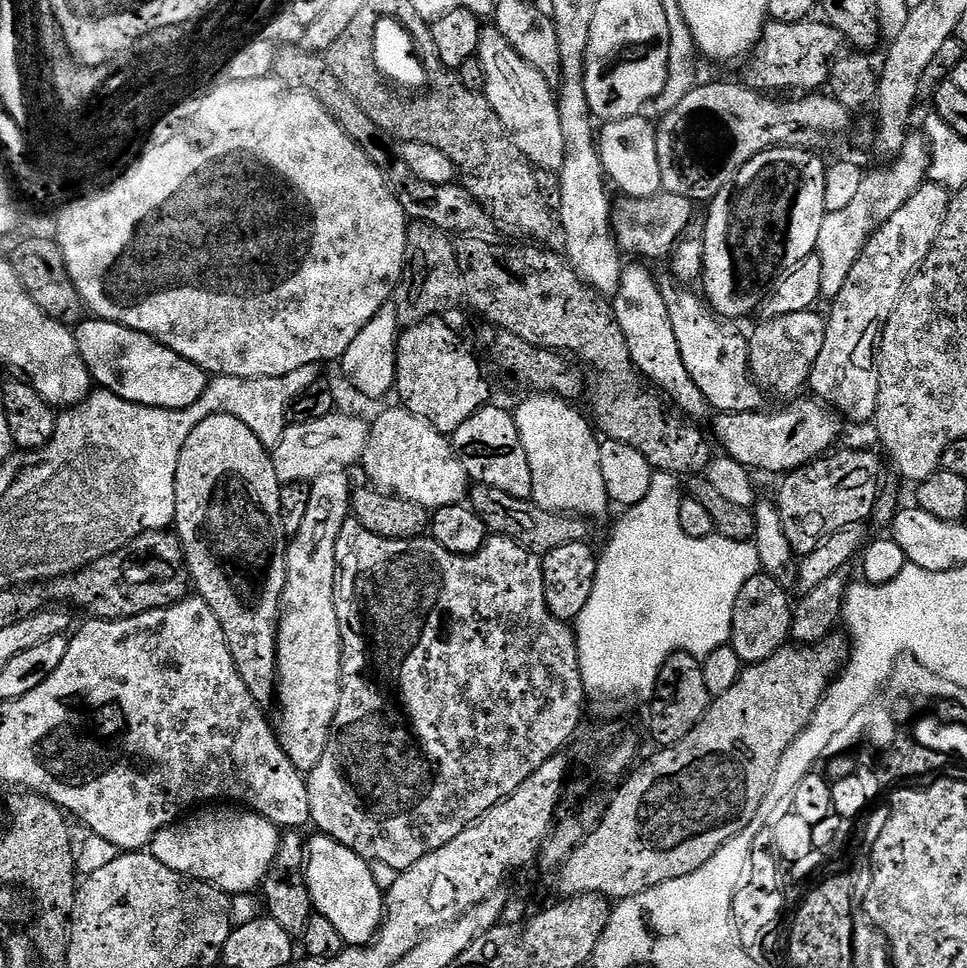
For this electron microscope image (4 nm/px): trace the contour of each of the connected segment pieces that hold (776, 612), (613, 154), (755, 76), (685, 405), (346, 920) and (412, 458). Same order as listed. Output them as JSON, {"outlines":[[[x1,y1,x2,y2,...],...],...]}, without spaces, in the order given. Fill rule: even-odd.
{"outlines":[[[757,574,738,590,738,602,734,602,732,638,730,647,745,665,757,664,780,651,789,643,792,634,793,601,788,601,789,589,774,578]],[[639,115,605,123,598,132,598,147,600,161,604,164,607,179,613,185,616,183,628,195,628,198,648,200,661,191,656,128,653,121]],[[827,22,812,24,765,23,764,35,751,53,752,69,748,76,751,87,756,90,768,88,804,88,800,90,820,90,829,83,834,61,841,55,842,37,839,30]],[[632,263,636,264,630,265,629,268,627,265,620,273,620,291,614,300,616,326,622,330,626,338,626,346,630,346,632,363,637,373,645,381,653,380,657,384,655,387,669,401,672,399,677,404,675,407,685,417,704,416,710,412,709,402,702,394,702,390,694,386,686,370,686,362,682,362,682,354,678,350,678,338,674,338,674,330,670,326,664,296,660,293,657,279,653,279,651,274,643,268,645,267,643,263]],[[316,834,313,840,309,839,306,844,306,863,302,869,304,883,308,885,308,893,312,899,312,907,321,916,325,916,335,928,338,934,342,934,345,945,362,946,371,943,380,928,380,921,384,917,384,897,382,884,376,881,376,876,372,873,373,865,367,860,363,860,354,850,342,846,337,840,332,840,329,836]],[[395,406,389,412,384,412,376,421,371,421,368,434,368,445,364,448,362,465,364,472,369,476,375,487,389,493,406,498,415,504,421,504,424,508,435,510,451,504,464,504,470,492,468,472,463,468,458,459,449,437,438,431,430,422,418,418,403,406]]]}

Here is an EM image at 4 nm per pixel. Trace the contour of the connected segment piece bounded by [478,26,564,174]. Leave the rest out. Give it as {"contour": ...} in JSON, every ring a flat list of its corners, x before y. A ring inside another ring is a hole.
{"contour":[[494,26,485,27,480,33,478,59,482,62,482,70,486,70,483,95,487,96,494,114,498,114,514,146,518,146,528,163,537,169,559,173,564,164,562,118,558,98,550,82,531,68]]}

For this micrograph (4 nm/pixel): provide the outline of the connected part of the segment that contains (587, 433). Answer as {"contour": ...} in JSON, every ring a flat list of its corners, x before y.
{"contour":[[555,394,529,397,514,408,514,415,532,475,532,503,581,518,602,515,610,508,610,501,599,465,601,441,589,417]]}

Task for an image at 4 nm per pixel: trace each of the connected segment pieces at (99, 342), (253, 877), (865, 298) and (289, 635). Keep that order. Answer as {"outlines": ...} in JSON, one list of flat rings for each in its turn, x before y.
{"outlines":[[[84,318,75,325,74,335,78,354,82,358,82,362,86,362,88,373,92,375,93,381,101,389,105,386,112,386,114,395,126,402,134,402,151,408,185,408,194,406,194,402,198,402,198,398,202,398,208,385,209,373,202,371,194,362,182,358,162,342,158,342,152,336,142,334,138,330,130,330,126,326,115,324,109,320]],[[216,806,185,815,179,822,158,830,150,851,162,866,170,866,178,874,217,884,222,891,237,894,263,885,264,876,280,848,281,835,281,829,257,812]],[[924,182,921,188,913,187,906,202,868,237,842,290,831,301,832,313,826,316,822,354,818,354,818,362,812,367,810,388,841,417,875,421,880,393,880,334,908,281,930,254,948,213,949,199,949,189,940,184]],[[344,474,319,476,316,480,311,481,311,486,310,510,306,510,306,518,302,522,302,530,298,530,298,534,291,537,288,546,288,577,286,578,286,586,284,587,282,615,278,625,278,639,276,641,276,654,278,657,278,702,280,700,282,704,280,708,282,724,280,728,278,726,278,735,280,737,280,744,284,747,284,752,290,758,290,762,294,762,296,769,305,774,312,772,314,766,318,766,318,762,322,762,322,754,326,754,326,746,332,733,334,714,338,710,338,702,340,701,340,627,338,626,338,614,336,613,336,578,338,575,338,569,336,567,336,543,338,542,338,534,342,530,342,526,350,518,350,483,348,484,348,480,344,477]]]}

